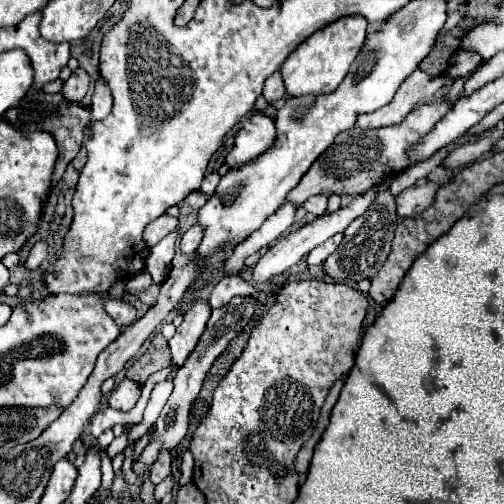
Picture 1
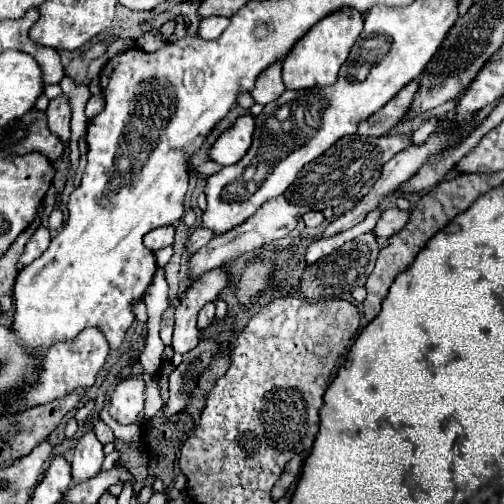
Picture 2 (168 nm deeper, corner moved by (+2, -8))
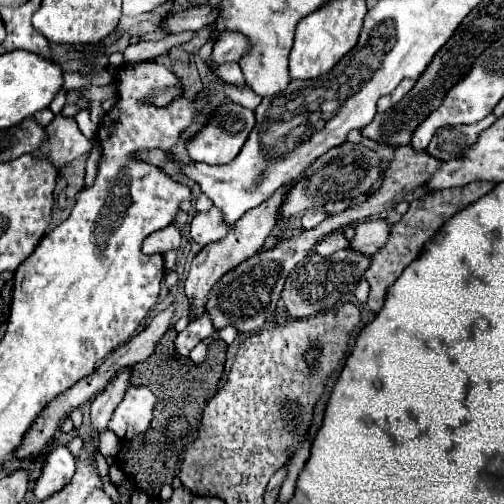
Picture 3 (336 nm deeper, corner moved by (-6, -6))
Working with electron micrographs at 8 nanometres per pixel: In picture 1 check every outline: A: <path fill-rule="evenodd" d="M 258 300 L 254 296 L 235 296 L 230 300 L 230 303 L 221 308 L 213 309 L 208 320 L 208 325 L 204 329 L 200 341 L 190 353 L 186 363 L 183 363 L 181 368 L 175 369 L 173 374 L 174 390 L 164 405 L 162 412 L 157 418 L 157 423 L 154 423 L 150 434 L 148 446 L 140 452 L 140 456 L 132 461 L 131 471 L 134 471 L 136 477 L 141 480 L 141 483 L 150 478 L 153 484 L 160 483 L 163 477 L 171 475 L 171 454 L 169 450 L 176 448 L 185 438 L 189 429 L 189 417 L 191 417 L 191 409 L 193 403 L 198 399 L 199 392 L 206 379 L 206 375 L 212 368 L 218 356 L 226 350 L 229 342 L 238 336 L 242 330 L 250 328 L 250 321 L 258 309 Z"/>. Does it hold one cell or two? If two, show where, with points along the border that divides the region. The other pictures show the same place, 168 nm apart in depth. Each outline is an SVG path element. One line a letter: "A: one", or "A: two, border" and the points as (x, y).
A: two, border (168, 451), (163, 450), (157, 456), (149, 470), (149, 477)

